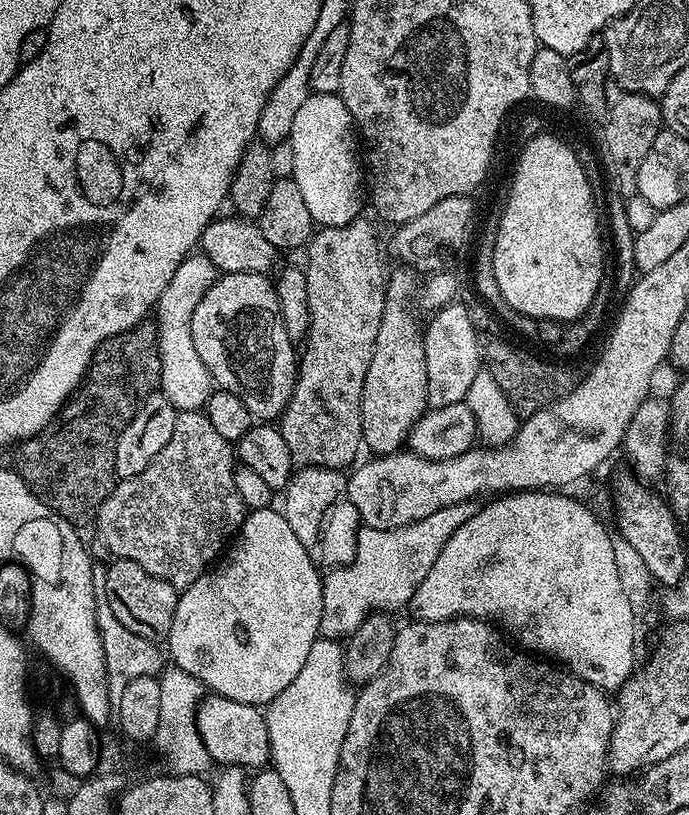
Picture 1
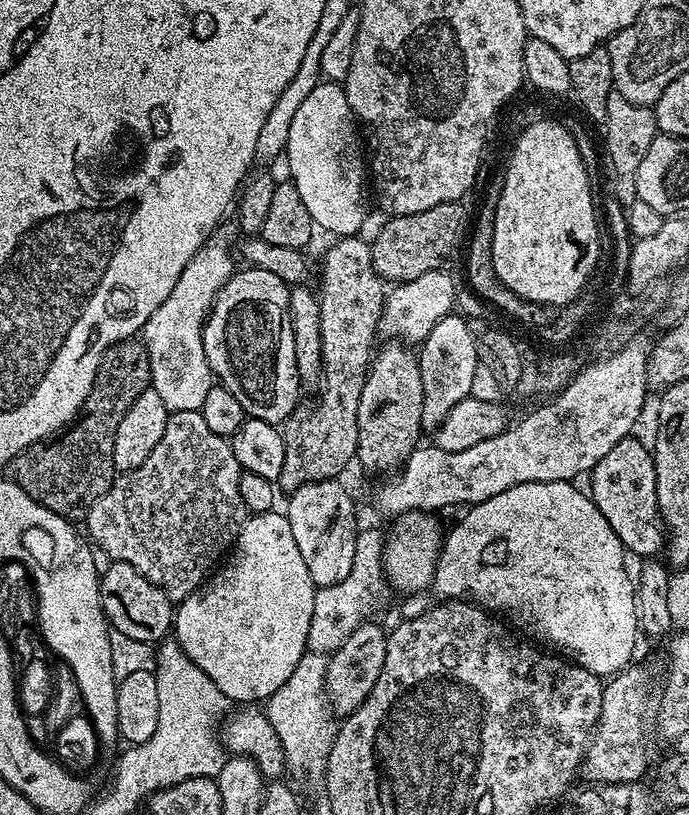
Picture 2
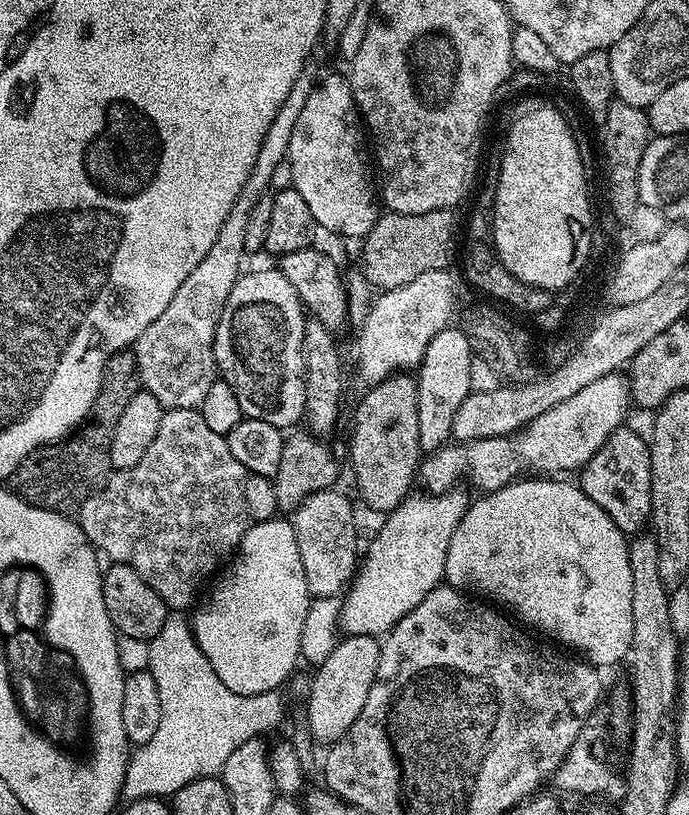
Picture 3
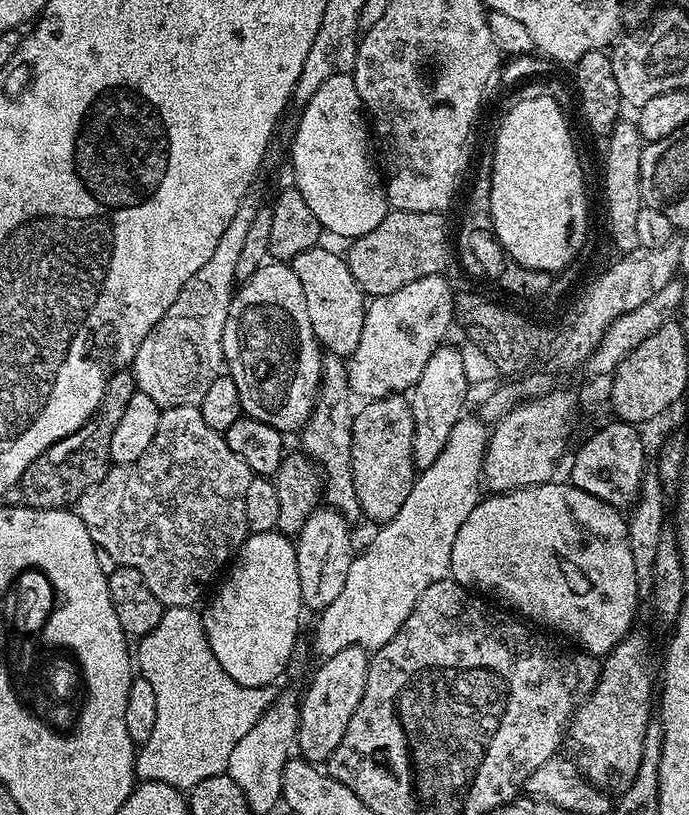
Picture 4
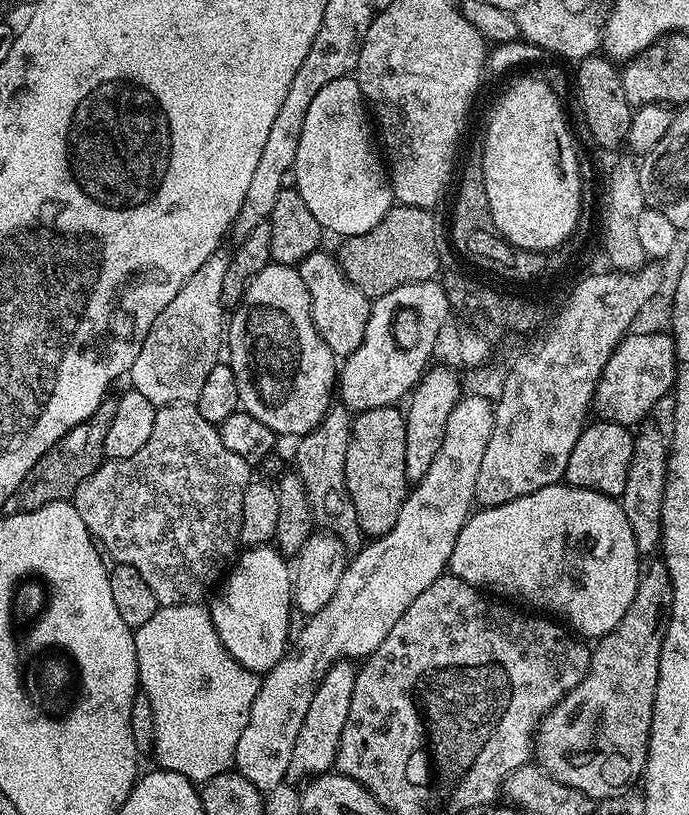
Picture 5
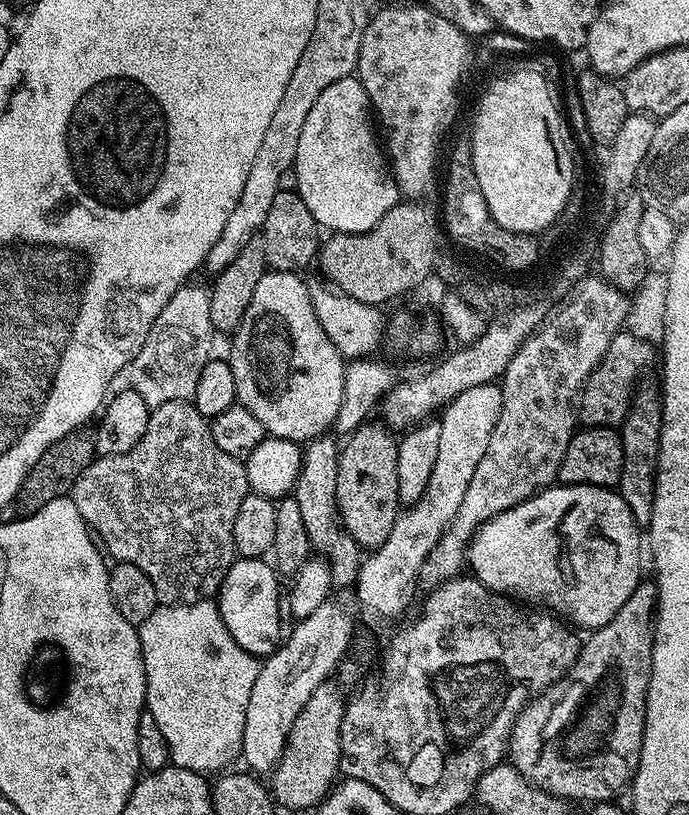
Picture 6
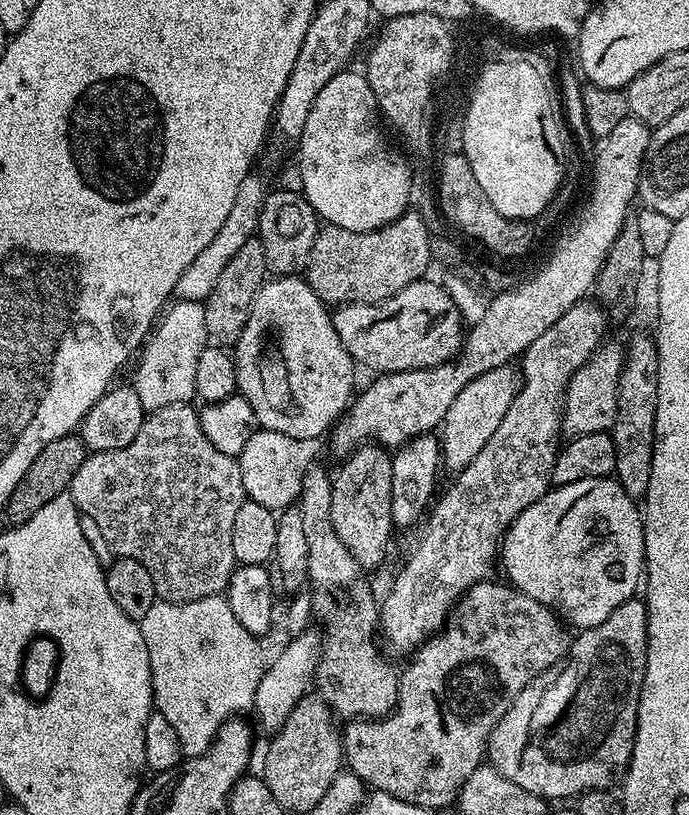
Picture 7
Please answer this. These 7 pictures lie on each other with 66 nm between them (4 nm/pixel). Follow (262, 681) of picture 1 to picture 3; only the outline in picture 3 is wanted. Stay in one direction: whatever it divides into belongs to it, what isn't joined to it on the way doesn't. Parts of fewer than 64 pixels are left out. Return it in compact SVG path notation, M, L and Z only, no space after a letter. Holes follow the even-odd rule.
M273 518L249 523L246 534L240 539L240 545L223 572L215 581L216 589L209 594L208 601L190 616L198 646L202 654L206 654L214 674L218 674L218 678L222 678L224 685L230 686L234 694L253 696L275 692L281 687L279 684L287 682L296 663L301 663L302 625L306 623L306 610L314 599L308 593L306 570L302 570L302 554L298 554L296 531L291 519Z

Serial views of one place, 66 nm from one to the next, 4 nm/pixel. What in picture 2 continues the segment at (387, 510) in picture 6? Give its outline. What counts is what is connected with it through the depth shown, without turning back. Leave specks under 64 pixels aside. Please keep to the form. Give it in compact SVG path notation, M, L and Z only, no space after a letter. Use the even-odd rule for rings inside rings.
M400 342L385 343L385 348L375 353L368 369L362 398L358 398L358 450L356 460L368 472L395 473L408 460L408 456L421 443L422 429L422 370L419 355Z

